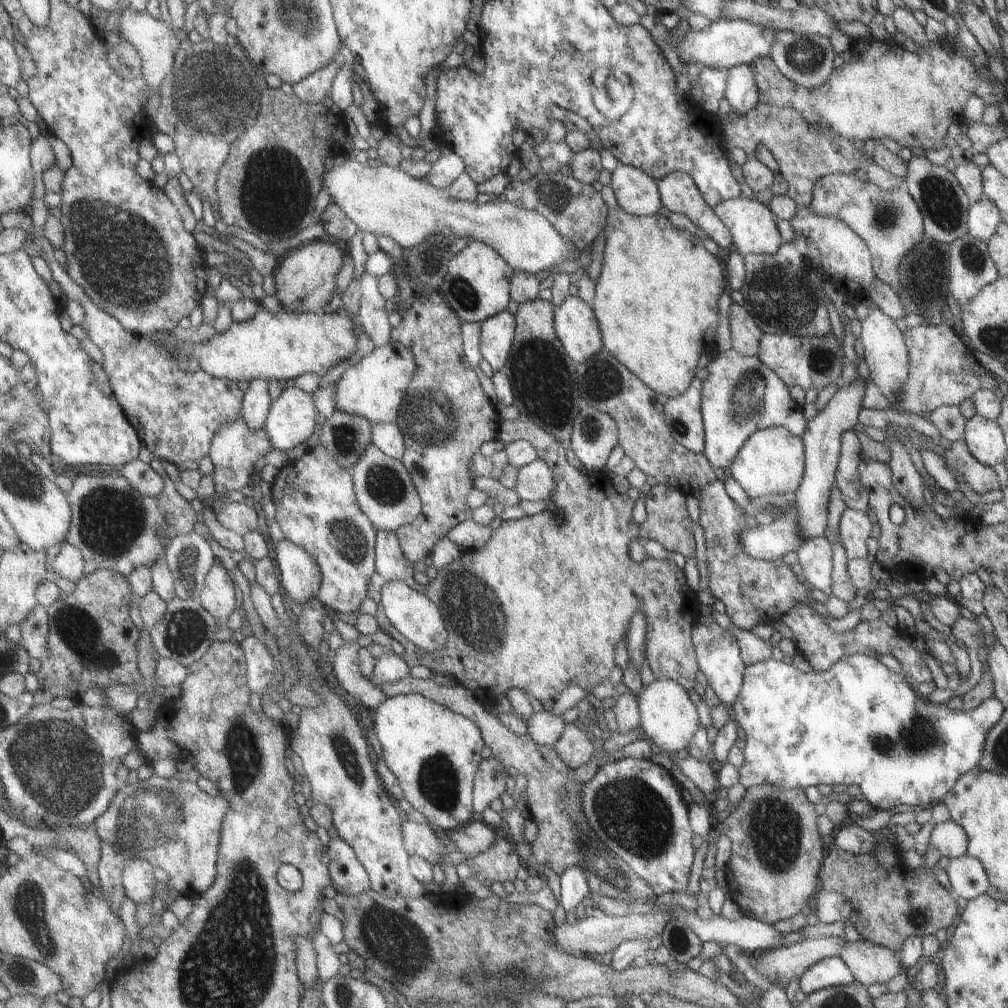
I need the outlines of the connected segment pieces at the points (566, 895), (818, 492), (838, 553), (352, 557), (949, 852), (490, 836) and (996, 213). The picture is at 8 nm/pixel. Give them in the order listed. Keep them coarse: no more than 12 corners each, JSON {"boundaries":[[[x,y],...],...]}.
{"boundaries":[[[581,865],[561,874],[557,905],[569,917],[588,896],[589,870]],[[858,375],[802,434],[804,478],[792,495],[806,541],[824,535],[841,436],[857,423]],[[838,538],[830,540],[831,592],[844,602],[861,593],[847,573],[847,556]],[[319,444],[280,465],[276,520],[322,565],[319,599],[360,613],[377,526]],[[948,820],[934,826],[929,843],[940,856],[965,854],[968,837]],[[483,820],[448,838],[469,859],[492,848],[501,834]],[[984,196],[968,208],[967,233],[988,242],[1002,212]]]}

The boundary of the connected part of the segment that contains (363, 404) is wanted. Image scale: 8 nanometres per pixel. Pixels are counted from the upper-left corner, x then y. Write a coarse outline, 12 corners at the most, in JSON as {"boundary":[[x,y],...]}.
{"boundary":[[392,340],[339,380],[337,410],[396,423],[418,359]]}

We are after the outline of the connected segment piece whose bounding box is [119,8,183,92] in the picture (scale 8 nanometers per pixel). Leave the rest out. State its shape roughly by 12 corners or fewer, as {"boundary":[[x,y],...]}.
{"boundary":[[129,8],[119,33],[158,92],[183,43],[166,15]]}

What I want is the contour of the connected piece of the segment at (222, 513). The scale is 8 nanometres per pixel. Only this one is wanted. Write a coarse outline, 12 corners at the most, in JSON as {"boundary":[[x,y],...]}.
{"boundary":[[248,503],[226,504],[214,513],[222,526],[243,537],[261,532]]}

